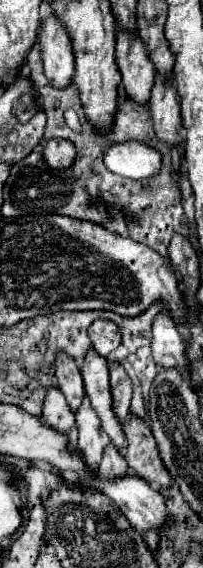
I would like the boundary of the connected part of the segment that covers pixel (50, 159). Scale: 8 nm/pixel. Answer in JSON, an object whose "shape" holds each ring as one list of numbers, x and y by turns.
{"shape":[[48,139,42,151,42,157,46,163,54,169,66,169,74,163,76,147,66,139]]}

